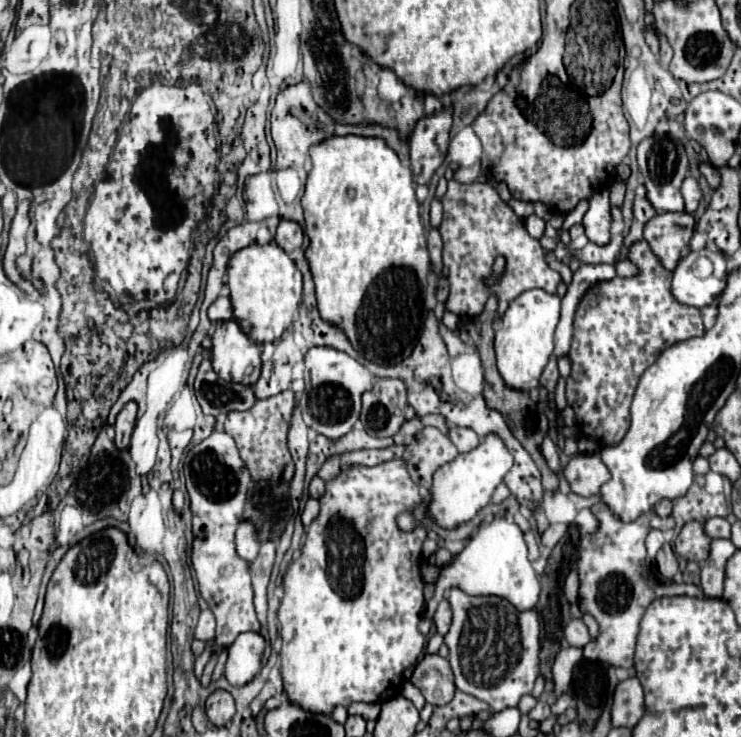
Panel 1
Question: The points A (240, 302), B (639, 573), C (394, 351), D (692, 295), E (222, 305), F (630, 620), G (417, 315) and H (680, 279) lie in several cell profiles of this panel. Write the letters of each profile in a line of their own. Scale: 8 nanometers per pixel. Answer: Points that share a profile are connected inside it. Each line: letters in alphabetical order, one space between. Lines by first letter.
A
B F
C G
D H
E

